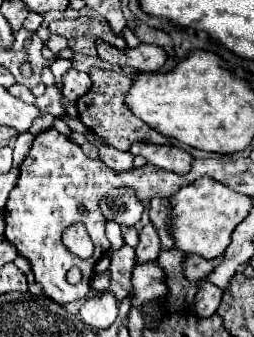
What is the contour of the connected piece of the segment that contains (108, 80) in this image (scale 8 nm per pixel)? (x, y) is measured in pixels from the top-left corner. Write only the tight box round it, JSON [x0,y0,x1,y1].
[76,69,172,151]

